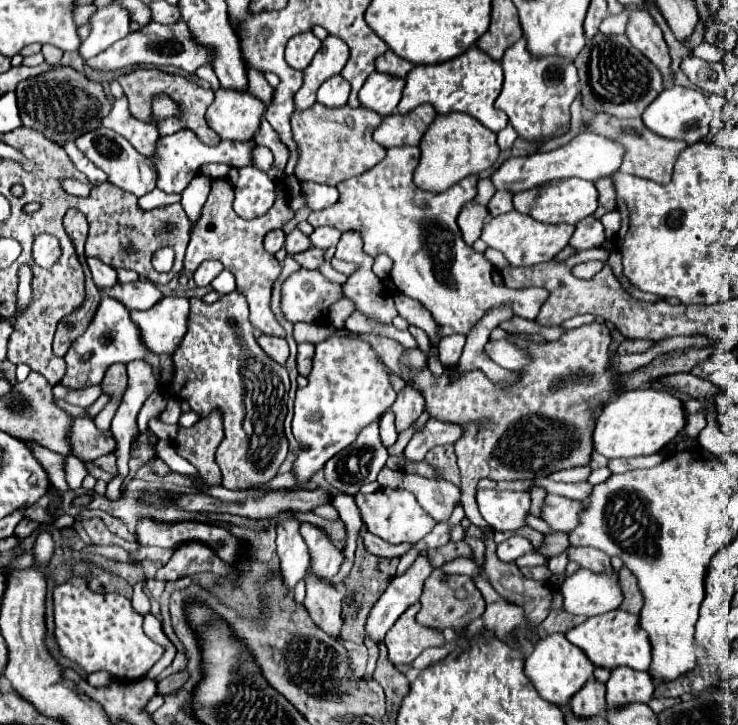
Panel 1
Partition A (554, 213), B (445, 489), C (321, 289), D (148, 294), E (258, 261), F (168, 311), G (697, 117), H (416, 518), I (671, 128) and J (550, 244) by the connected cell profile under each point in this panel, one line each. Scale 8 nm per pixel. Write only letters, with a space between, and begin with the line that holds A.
A
B
C
D
E
F
G I
H
J

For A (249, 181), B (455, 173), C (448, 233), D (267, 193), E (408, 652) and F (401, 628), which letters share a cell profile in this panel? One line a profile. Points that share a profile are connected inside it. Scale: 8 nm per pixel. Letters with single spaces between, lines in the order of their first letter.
A D
B
C
E F

